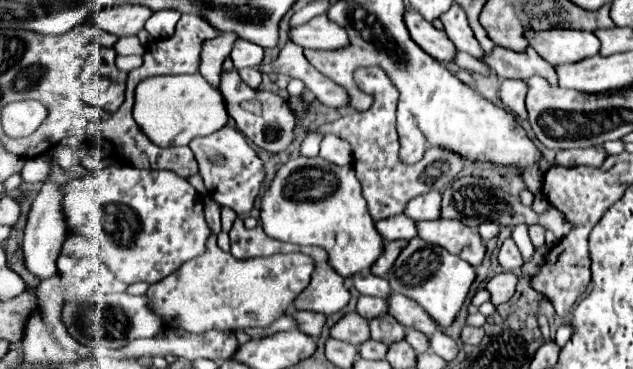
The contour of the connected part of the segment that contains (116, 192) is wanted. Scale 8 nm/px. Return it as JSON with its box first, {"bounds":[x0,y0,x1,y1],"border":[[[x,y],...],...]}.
{"bounds":[62,164,212,284],"border":[[[112,164],[84,178],[66,182],[62,194],[68,230],[100,240],[104,264],[124,284],[154,284],[176,272],[184,262],[206,252],[212,230],[204,218],[200,194],[186,178],[174,172]]]}

